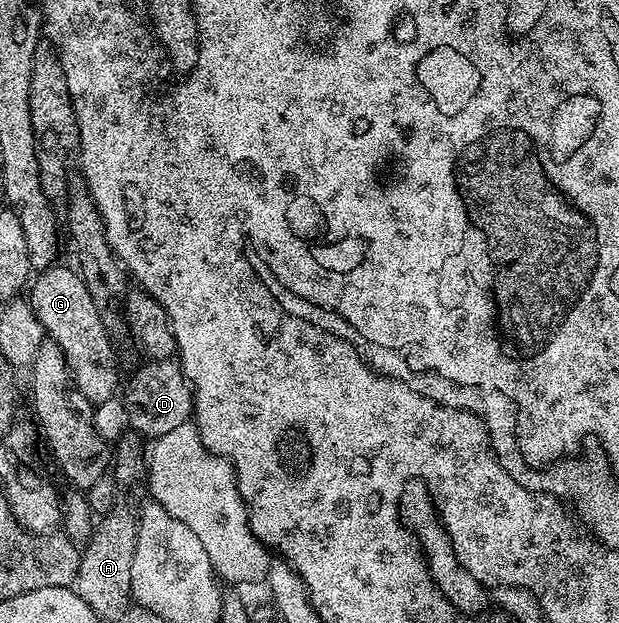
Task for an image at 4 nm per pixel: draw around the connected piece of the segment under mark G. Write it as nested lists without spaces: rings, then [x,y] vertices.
[[[55,263],[33,278],[28,300],[36,311],[36,319],[46,328],[47,338],[60,347],[70,369],[73,388],[95,407],[119,392],[118,365],[114,362],[116,349],[110,344],[104,323],[100,323],[100,315],[96,315],[96,307],[92,307],[92,295],[84,287],[82,274],[62,264]]]

